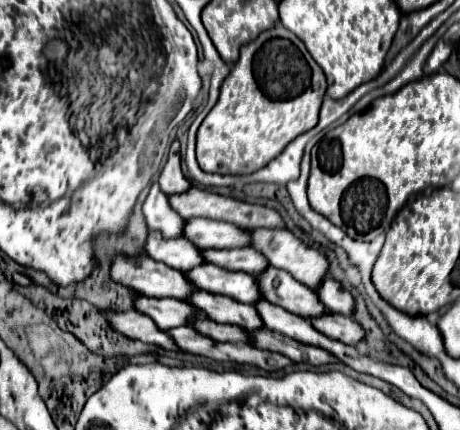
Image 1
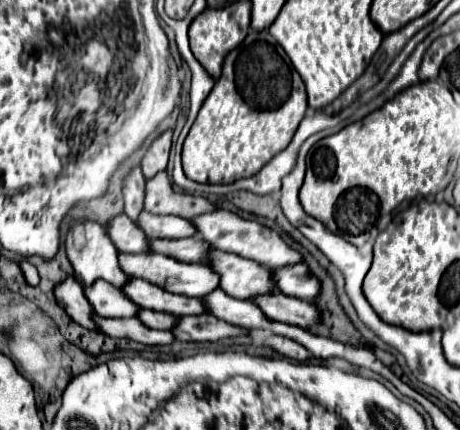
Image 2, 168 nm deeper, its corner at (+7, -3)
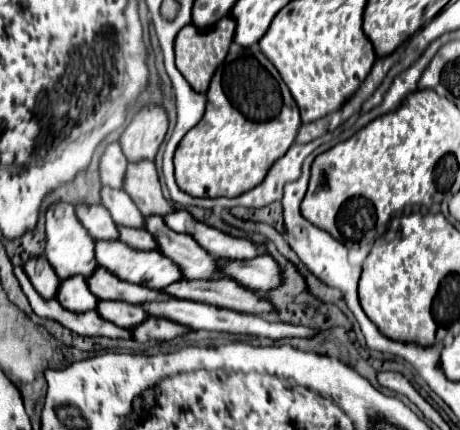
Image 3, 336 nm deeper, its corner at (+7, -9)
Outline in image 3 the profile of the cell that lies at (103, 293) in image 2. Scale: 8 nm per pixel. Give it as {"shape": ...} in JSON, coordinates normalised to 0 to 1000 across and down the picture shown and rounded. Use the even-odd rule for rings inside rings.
{"shape":[[[150,642],[133,651],[133,670],[124,670],[124,702],[154,726],[189,726],[211,716],[211,693],[189,670],[185,642]]]}

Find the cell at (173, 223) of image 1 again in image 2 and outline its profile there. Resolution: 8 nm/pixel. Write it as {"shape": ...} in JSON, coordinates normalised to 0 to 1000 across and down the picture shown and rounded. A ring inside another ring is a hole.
{"shape":[[[289,395],[267,433],[267,451],[272,451],[272,498],[298,516],[302,498],[311,493],[311,465],[315,465],[315,409],[307,405],[307,395]]]}

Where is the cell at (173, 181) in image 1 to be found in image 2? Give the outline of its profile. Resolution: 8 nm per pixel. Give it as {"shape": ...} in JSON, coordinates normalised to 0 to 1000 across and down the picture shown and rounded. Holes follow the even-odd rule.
{"shape":[[[359,307],[324,340],[320,358],[311,363],[307,395],[311,395],[315,414],[333,414],[333,405],[363,395],[367,349],[372,349],[372,307]]]}

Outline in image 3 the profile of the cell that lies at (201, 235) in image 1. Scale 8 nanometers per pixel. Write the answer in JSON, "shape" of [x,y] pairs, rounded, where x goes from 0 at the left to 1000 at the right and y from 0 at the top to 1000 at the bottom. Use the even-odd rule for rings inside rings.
{"shape":[[[220,433],[220,479],[228,479],[250,521],[311,530],[311,498],[267,442]]]}

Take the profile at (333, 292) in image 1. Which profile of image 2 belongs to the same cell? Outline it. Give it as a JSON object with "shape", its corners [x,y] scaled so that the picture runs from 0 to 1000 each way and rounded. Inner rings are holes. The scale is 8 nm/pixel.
{"shape":[[[667,614],[620,619],[611,628],[598,628],[593,651],[598,651],[602,670],[611,679],[620,679],[624,688],[672,698],[672,702],[680,702],[680,693],[689,693],[689,665],[698,665],[689,656],[689,647],[672,633]]]}

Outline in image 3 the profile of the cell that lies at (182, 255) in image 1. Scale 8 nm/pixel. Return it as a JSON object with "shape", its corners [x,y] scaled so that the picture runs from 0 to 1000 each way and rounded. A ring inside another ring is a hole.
{"shape":[[[163,474],[167,512],[176,512],[180,530],[193,535],[202,553],[220,558],[254,558],[254,526],[246,521],[237,493],[224,479],[198,479],[198,474]]]}

